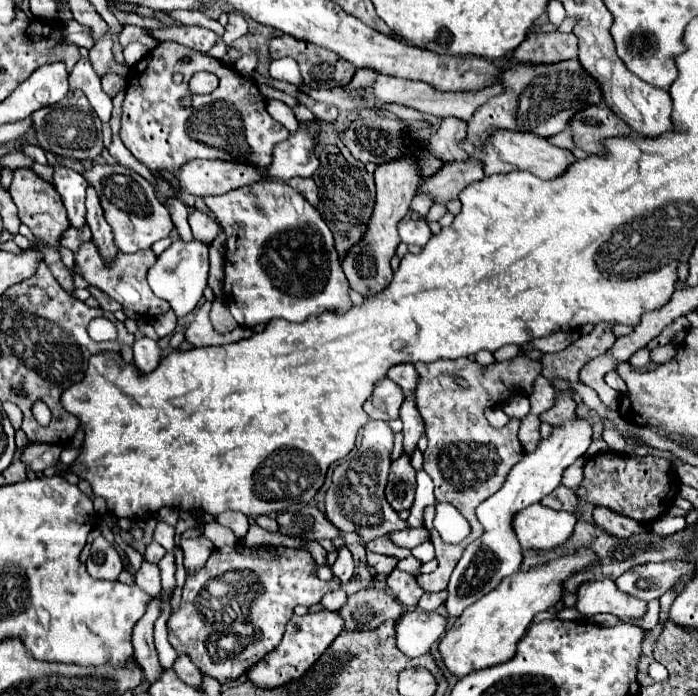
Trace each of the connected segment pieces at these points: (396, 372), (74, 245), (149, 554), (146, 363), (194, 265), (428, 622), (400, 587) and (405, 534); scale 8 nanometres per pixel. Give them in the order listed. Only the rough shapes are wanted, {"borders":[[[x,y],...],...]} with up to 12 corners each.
{"borders":[[[410,363],[392,367],[386,375],[410,393],[418,385],[418,373]],[[72,227],[60,235],[60,245],[76,251],[90,239],[88,227],[78,235]],[[152,541],[146,547],[146,561],[158,561],[166,549]],[[144,337],[134,343],[134,367],[150,373],[160,363],[160,347]],[[174,241],[148,285],[188,315],[208,279],[208,245]],[[420,609],[402,613],[398,649],[426,655],[444,635],[446,617]],[[398,571],[386,585],[400,603],[416,607],[424,591],[414,575]],[[424,527],[390,533],[398,547],[414,549],[430,539]]]}

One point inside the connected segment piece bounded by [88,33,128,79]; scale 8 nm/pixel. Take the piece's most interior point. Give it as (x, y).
(101, 58)

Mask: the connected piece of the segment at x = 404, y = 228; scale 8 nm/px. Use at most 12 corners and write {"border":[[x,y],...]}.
{"border":[[424,217],[398,225],[402,243],[422,247],[432,237]]}

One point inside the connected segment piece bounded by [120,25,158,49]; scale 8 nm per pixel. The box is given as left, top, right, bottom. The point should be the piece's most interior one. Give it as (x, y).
(129, 33)

